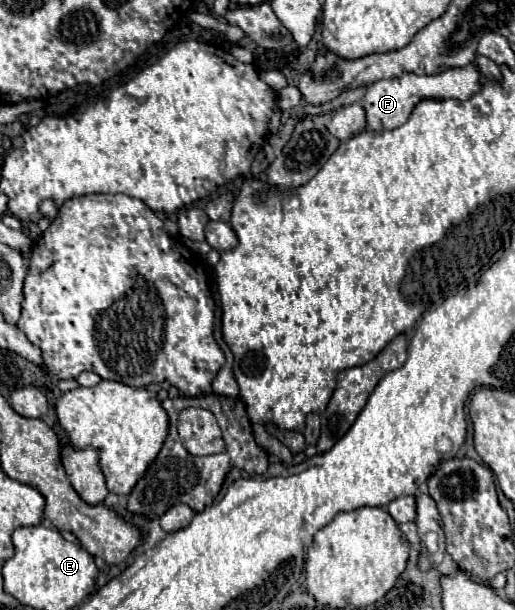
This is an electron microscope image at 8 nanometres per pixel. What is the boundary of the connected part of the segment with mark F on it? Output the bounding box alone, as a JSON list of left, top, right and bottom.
[363,65,481,131]

